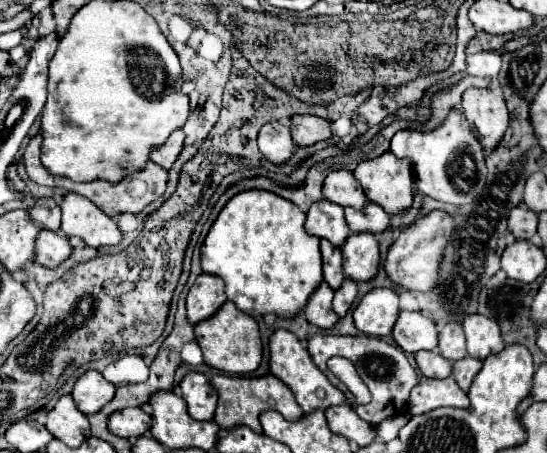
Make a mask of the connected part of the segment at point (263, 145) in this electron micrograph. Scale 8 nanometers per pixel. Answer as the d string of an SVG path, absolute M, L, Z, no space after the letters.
M270 121L270 123L262 125L262 129L258 133L258 147L268 161L272 161L272 163L286 161L294 149L288 125L284 125L280 121Z

